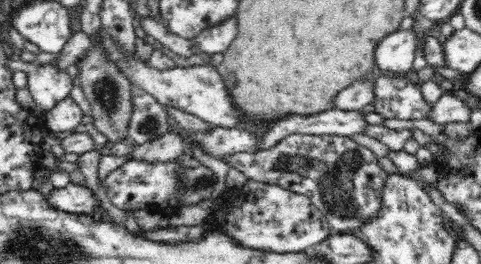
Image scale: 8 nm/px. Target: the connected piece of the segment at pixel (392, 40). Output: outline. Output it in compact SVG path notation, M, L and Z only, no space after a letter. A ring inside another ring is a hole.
M412 30L406 32L392 32L385 38L382 38L375 44L373 48L373 61L374 65L377 66L384 75L398 77L410 72L412 70L412 62L416 60L417 46L415 43L416 37Z

